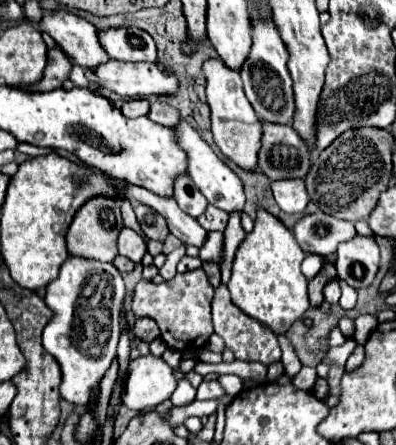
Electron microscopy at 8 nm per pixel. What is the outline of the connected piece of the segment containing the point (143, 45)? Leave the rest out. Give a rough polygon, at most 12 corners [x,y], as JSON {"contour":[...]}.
{"contour":[[107,27],[99,43],[111,59],[157,61],[139,27]]}

